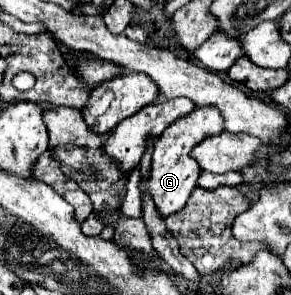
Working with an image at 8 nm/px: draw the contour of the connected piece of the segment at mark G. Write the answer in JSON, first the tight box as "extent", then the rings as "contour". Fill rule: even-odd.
{"extent":[139,107,223,219],"contour":[[[203,107],[203,109],[195,109],[191,115],[185,115],[183,119],[177,119],[171,127],[167,127],[167,131],[157,139],[157,143],[153,145],[153,155],[151,155],[151,169],[149,169],[149,177],[147,181],[143,181],[139,185],[141,195],[149,195],[151,201],[155,203],[157,213],[165,219],[177,211],[181,211],[191,195],[191,191],[197,185],[199,179],[199,165],[191,163],[189,151],[203,141],[209,135],[217,135],[221,133],[223,127],[223,119],[217,113],[215,107]]]}

